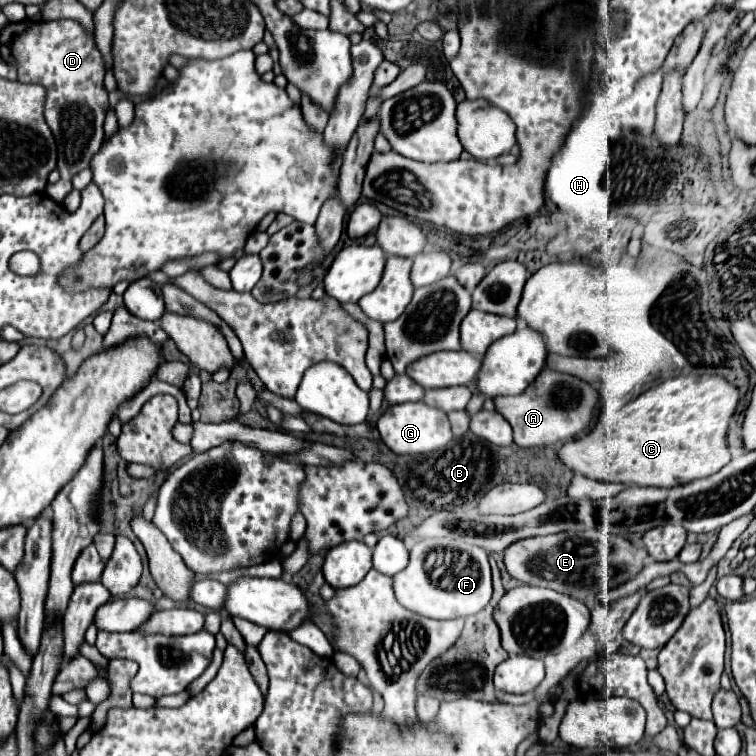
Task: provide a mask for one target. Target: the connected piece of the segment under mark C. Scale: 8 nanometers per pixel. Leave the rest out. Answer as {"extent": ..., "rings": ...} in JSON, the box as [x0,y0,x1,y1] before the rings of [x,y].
{"extent":[559,376,737,488],"rings":[[[675,376],[645,390],[635,400],[625,404],[619,410],[619,418],[611,416],[611,420],[605,422],[605,414],[601,414],[597,426],[589,434],[561,446],[559,458],[571,472],[603,482],[673,488],[677,484],[687,484],[693,478],[707,478],[731,460],[725,444],[725,432],[737,402],[737,388],[721,376]]]}

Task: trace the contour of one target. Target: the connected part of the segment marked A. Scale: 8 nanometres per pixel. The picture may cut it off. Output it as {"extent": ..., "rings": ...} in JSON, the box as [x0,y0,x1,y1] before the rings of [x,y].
{"extent":[493,368,599,448],"rings":[[[543,368],[523,394],[497,396],[493,402],[495,410],[509,420],[515,432],[515,444],[521,448],[531,448],[571,440],[585,432],[599,402],[599,392],[575,376]]]}

